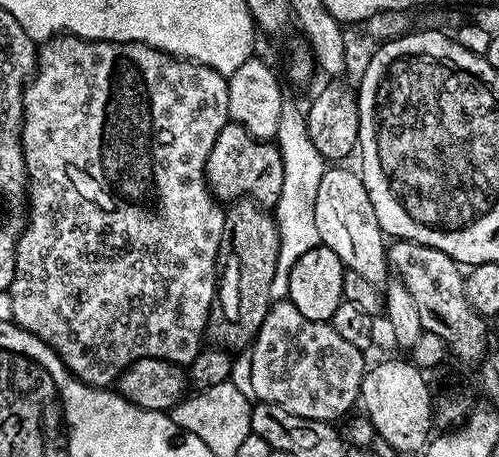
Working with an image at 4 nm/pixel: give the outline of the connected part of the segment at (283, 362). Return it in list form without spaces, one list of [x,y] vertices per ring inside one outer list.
[[[274,303],[267,318],[263,318],[263,326],[257,332],[251,351],[253,357],[249,360],[248,387],[251,392],[253,387],[252,395],[257,395],[256,399],[260,403],[283,406],[283,410],[303,418],[330,422],[337,422],[337,419],[340,421],[346,414],[354,411],[353,403],[356,405],[361,395],[361,380],[366,374],[367,363],[365,364],[364,358],[361,357],[364,356],[362,349],[351,346],[351,342],[339,338],[332,323],[303,318],[303,314],[299,314],[299,310],[295,310],[291,303]]]

